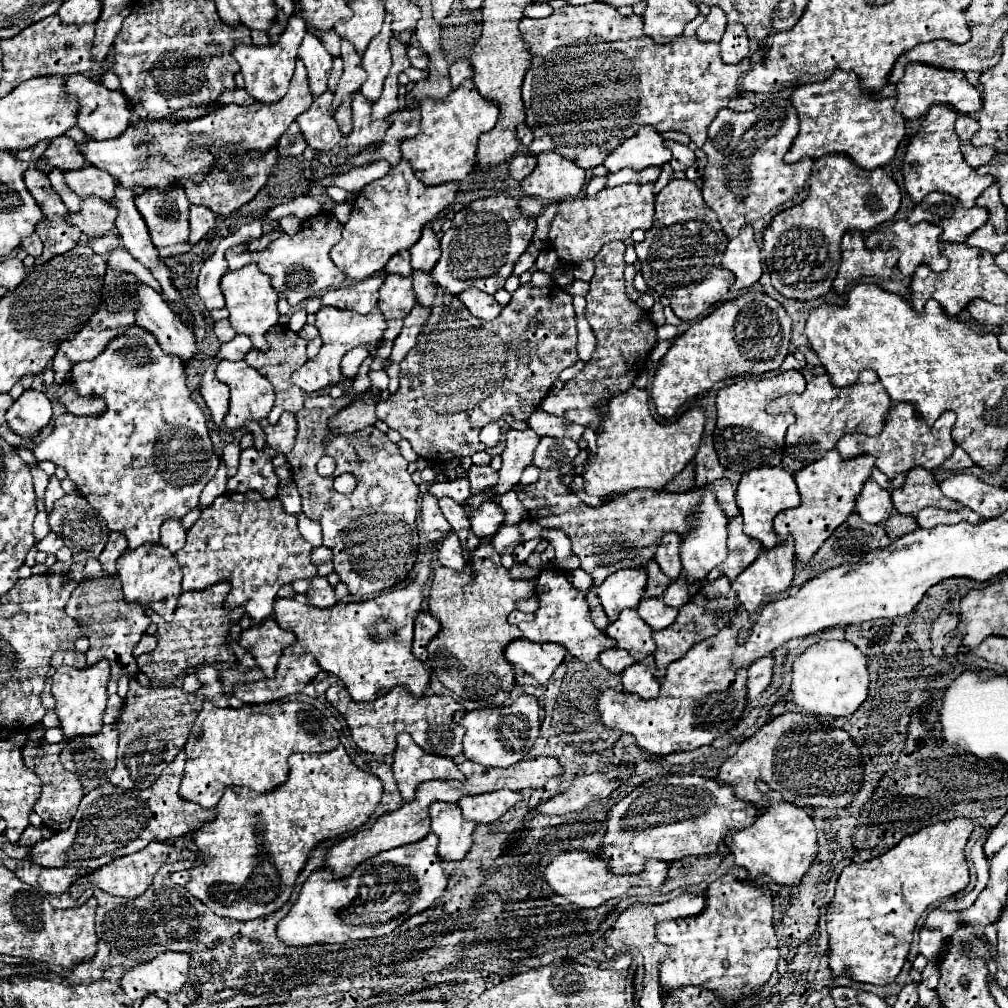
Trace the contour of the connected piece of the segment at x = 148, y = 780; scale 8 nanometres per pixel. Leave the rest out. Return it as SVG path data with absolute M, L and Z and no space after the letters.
M198 667L196 677L202 687L194 693L184 693L174 685L150 685L144 687L136 679L130 679L130 689L124 699L124 709L120 719L116 721L118 729L118 759L116 767L110 775L110 783L124 789L146 789L160 777L166 765L182 751L188 733L192 729L192 721L200 711L202 701L210 701L224 693L220 677L212 667Z

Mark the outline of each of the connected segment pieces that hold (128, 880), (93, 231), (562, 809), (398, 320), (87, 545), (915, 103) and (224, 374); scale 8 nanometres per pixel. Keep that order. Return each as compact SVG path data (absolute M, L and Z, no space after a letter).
M152 841L148 843L140 853L132 853L128 857L120 857L84 877L80 877L72 887L70 887L70 895L72 897L78 897L86 887L94 885L94 887L100 887L102 891L110 893L110 895L118 895L118 897L128 897L128 899L136 899L138 895L142 895L150 883L152 883L152 877L154 873L166 863L166 861L180 861L180 859L192 859L192 853L188 855L184 849L180 853L180 849L176 849L174 845L170 843L158 843L158 841Z
M84 197L82 209L78 213L72 213L72 211L66 213L64 219L80 227L80 231L88 233L90 237L100 237L114 227L116 213L118 211L108 201L96 199L96 197Z
M602 773L578 777L578 779L574 779L574 783L568 791L538 805L536 811L540 815L566 815L566 813L582 811L588 803L608 797L618 785L620 783L616 779L606 779Z
M388 275L380 287L380 301L378 301L378 307L388 325L382 339L394 341L400 335L404 317L412 311L414 305L416 305L416 299L412 291L412 277Z
M80 493L64 495L62 499L58 499L54 503L54 509L48 515L48 523L50 523L50 529L64 541L64 545L72 549L74 561L86 561L90 557L98 557L100 551L104 549L104 545L108 541L108 533L110 533L108 527L104 525L104 519L96 513L96 509L92 509L92 505L88 501L84 501L84 497Z
M910 63L904 69L904 77L896 85L896 111L904 115L906 119L916 119L922 113L928 111L930 105L942 103L942 105L952 105L956 111L970 115L982 107L982 95L974 85L970 85L960 71L950 71L950 69L938 69L934 65L922 65L922 63Z
M222 359L214 365L214 369L216 369L216 377L230 387L230 409L228 409L228 415L224 417L224 425L228 429L240 429L240 427L244 427L246 419L258 421L270 413L270 409L274 405L274 389L264 375L260 375L256 369L248 367L246 361Z

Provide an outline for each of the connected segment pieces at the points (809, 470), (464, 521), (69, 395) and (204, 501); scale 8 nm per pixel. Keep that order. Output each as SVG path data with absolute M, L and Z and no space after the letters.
M830 449L822 459L794 473L794 481L798 485L802 503L796 509L780 511L774 519L774 529L780 535L780 539L792 535L800 565L804 565L816 553L816 549L820 549L820 545L830 537L830 533L840 523L846 521L848 513L854 511L854 497L856 493L860 493L864 481L870 477L872 467L874 467L872 455L842 459L836 449Z
M442 497L440 501L440 509L444 513L444 517L448 519L448 523L452 525L454 531L460 531L460 529L470 529L470 523L468 523L468 517L464 517L464 511L460 509L460 503L456 503L454 499L450 497Z
M67 382L59 385L55 396L67 412L77 416L96 416L102 414L102 411L106 408L104 401L95 397L82 397L76 393L72 386L66 386L65 388L65 384L71 383Z
M220 459L220 469L216 471L216 475L212 477L212 481L210 481L210 483L204 487L204 491L202 491L202 497L200 497L200 507L202 507L202 509L208 507L208 505L212 505L212 501L226 491L226 481L228 481L226 465L224 465L224 461Z

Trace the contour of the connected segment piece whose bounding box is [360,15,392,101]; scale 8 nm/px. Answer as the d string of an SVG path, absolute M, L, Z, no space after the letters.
M386 15L382 31L368 43L368 47L362 55L362 67L368 73L368 79L360 87L360 93L368 101L376 101L376 97L380 97L384 77L388 75L388 69L390 69L390 63L392 63L390 61L390 45L388 45L390 37L392 37L390 17Z

